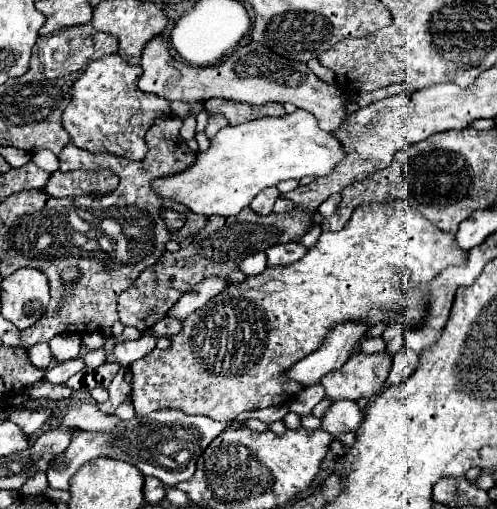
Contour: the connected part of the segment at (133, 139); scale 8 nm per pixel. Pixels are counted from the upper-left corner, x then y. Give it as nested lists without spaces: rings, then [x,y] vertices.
[[[119,54],[101,56],[87,66],[77,84],[73,84],[71,104],[63,112],[63,128],[69,132],[71,142],[77,148],[111,152],[131,160],[141,160],[146,155],[148,148],[143,138],[149,126],[161,116],[173,116],[173,112],[169,100],[145,94],[137,88],[141,74],[143,68],[139,64],[127,64]]]

